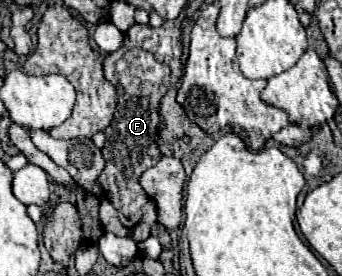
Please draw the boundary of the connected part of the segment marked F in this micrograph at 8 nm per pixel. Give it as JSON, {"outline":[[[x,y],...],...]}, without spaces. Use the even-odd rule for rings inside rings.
{"outline":[[[174,19],[174,21],[166,21],[160,29],[152,29],[150,25],[130,27],[124,35],[122,47],[104,59],[104,75],[118,91],[118,107],[116,107],[116,113],[114,113],[110,127],[104,131],[106,145],[102,147],[102,153],[106,159],[106,169],[98,177],[98,183],[102,185],[106,199],[110,199],[114,203],[118,217],[120,217],[120,223],[128,229],[134,229],[134,225],[142,219],[142,205],[148,201],[148,195],[138,185],[138,177],[142,175],[142,171],[156,165],[160,159],[160,149],[156,143],[158,123],[160,123],[158,105],[160,105],[160,99],[164,97],[166,85],[168,85],[168,73],[170,73],[168,61],[170,61],[170,57],[180,59],[180,55],[182,55],[182,29],[180,29],[180,21]]]}

